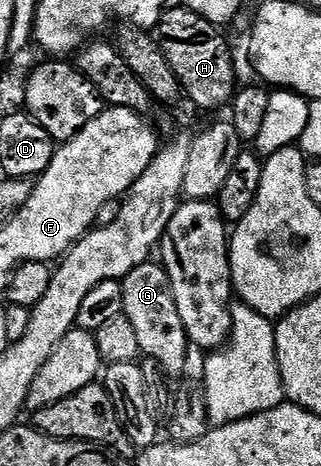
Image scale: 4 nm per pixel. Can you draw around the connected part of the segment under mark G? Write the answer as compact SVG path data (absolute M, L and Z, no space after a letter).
M147 262L136 266L123 278L124 314L136 330L136 339L140 341L140 353L147 360L160 362L167 377L174 378L186 368L186 351L192 345L180 322L180 310L176 310L176 298L172 294L172 282L166 269L158 262Z

